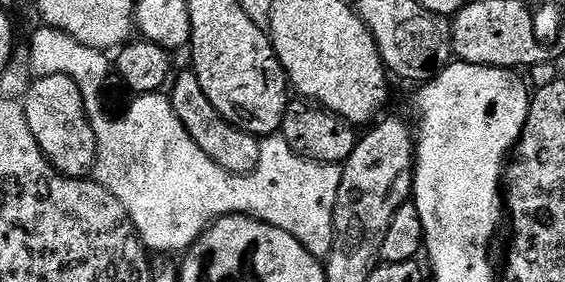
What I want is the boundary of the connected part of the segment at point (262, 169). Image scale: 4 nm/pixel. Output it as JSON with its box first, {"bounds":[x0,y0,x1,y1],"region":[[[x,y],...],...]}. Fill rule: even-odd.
{"bounds":[27,28,341,259],"region":[[[40,28],[32,38],[32,46],[27,47],[31,73],[36,78],[45,78],[55,74],[69,74],[84,91],[84,106],[88,110],[88,118],[94,128],[96,137],[96,168],[95,181],[102,183],[107,190],[114,192],[126,208],[128,218],[134,224],[140,241],[149,251],[180,250],[187,251],[188,247],[216,221],[217,218],[229,216],[247,216],[256,218],[259,222],[270,224],[282,232],[290,232],[294,240],[298,240],[316,258],[327,259],[332,250],[334,240],[334,204],[338,196],[341,167],[314,162],[296,154],[290,148],[284,137],[268,136],[260,143],[260,159],[255,170],[250,174],[232,174],[222,168],[186,132],[182,120],[174,112],[171,101],[163,93],[141,94],[133,97],[128,111],[121,118],[112,119],[104,111],[102,103],[96,99],[91,86],[100,86],[110,74],[110,58],[94,46],[84,46],[74,40],[65,30]]]}

